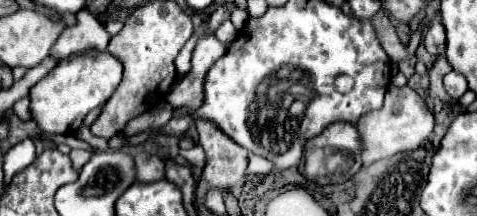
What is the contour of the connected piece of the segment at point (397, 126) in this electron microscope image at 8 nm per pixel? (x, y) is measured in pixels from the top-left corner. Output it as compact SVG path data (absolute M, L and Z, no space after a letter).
M409 86L403 88L389 88L385 94L385 104L381 110L373 110L357 122L357 128L361 132L361 140L365 144L363 148L363 166L369 166L377 160L391 158L393 154L407 152L419 148L427 136L433 132L435 120L431 110L427 108L425 100L413 92Z

